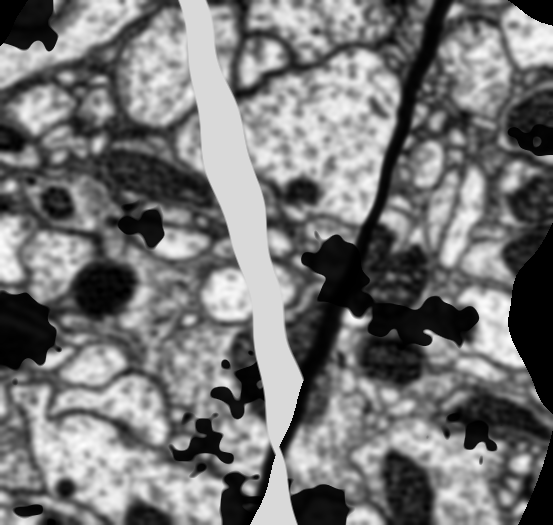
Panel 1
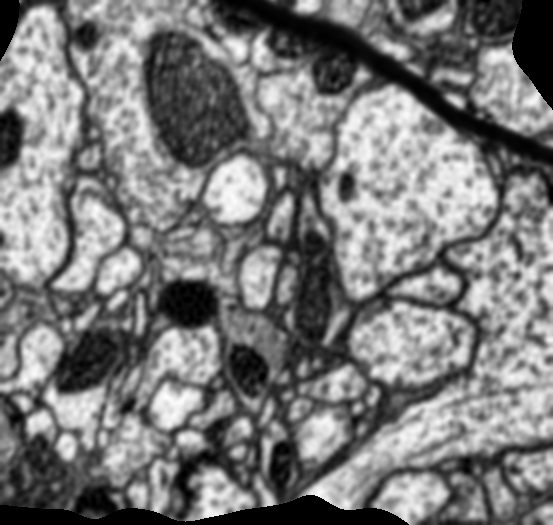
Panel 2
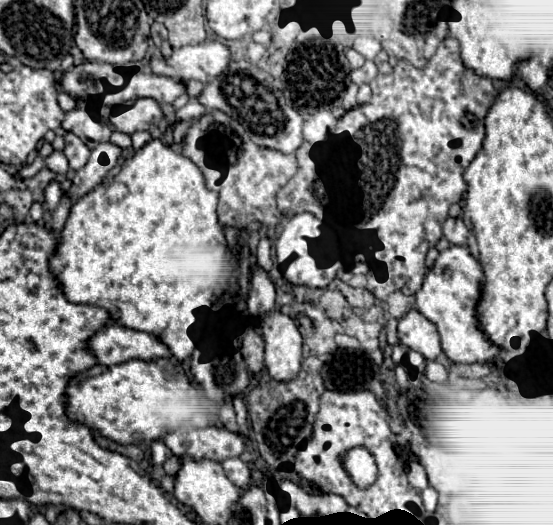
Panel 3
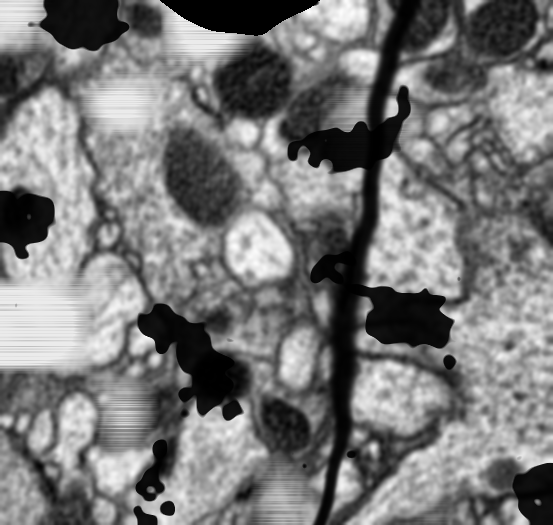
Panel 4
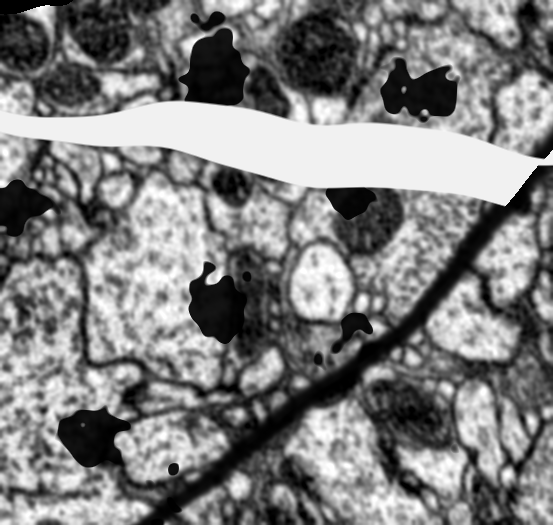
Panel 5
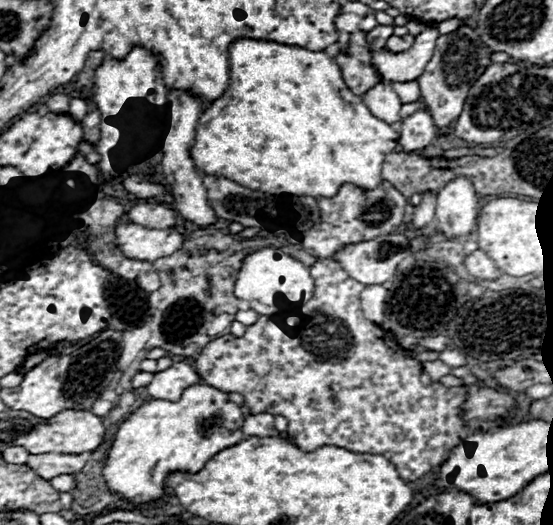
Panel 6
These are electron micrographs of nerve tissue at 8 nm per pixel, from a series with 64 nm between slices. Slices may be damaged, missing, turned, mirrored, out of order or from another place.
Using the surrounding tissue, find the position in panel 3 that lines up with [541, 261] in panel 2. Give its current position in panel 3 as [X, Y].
[3, 320]

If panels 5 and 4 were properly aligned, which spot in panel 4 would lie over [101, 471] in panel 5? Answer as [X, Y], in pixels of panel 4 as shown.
[449, 414]

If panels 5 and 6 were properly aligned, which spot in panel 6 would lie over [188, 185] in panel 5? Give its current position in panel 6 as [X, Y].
[379, 167]

